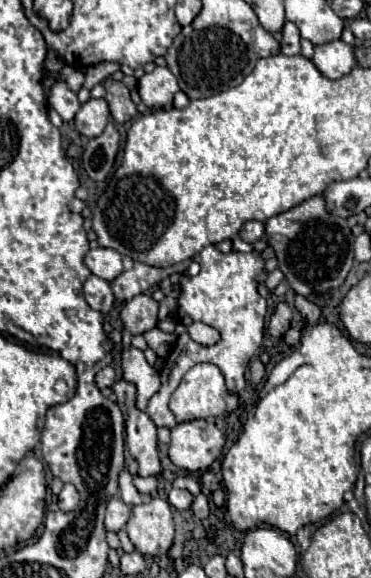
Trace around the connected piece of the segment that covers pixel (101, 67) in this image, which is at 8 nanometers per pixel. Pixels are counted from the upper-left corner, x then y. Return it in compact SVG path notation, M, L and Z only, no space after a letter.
M102 62L96 66L90 66L85 70L85 81L83 86L91 90L95 85L102 83L107 77L120 69L120 64L113 62Z

